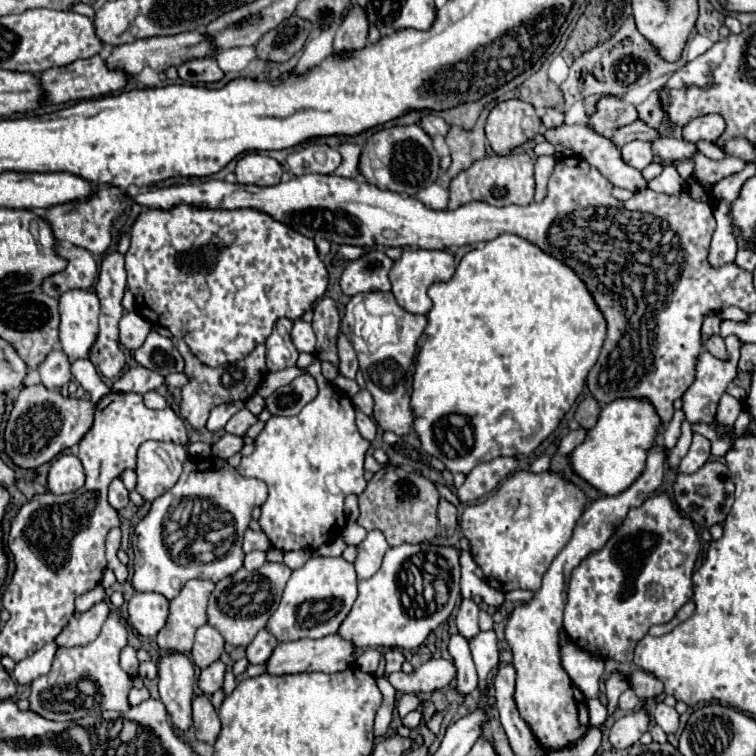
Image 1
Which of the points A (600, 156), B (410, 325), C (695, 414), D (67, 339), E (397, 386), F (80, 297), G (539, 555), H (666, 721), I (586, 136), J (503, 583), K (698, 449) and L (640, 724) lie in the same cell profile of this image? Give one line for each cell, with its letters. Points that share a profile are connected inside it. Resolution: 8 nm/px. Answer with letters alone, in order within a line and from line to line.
A I
B E
C
D F
G J
H
K
L

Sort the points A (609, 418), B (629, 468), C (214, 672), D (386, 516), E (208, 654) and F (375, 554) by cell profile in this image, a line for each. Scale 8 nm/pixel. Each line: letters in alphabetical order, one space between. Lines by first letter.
A B
C
D
E
F

